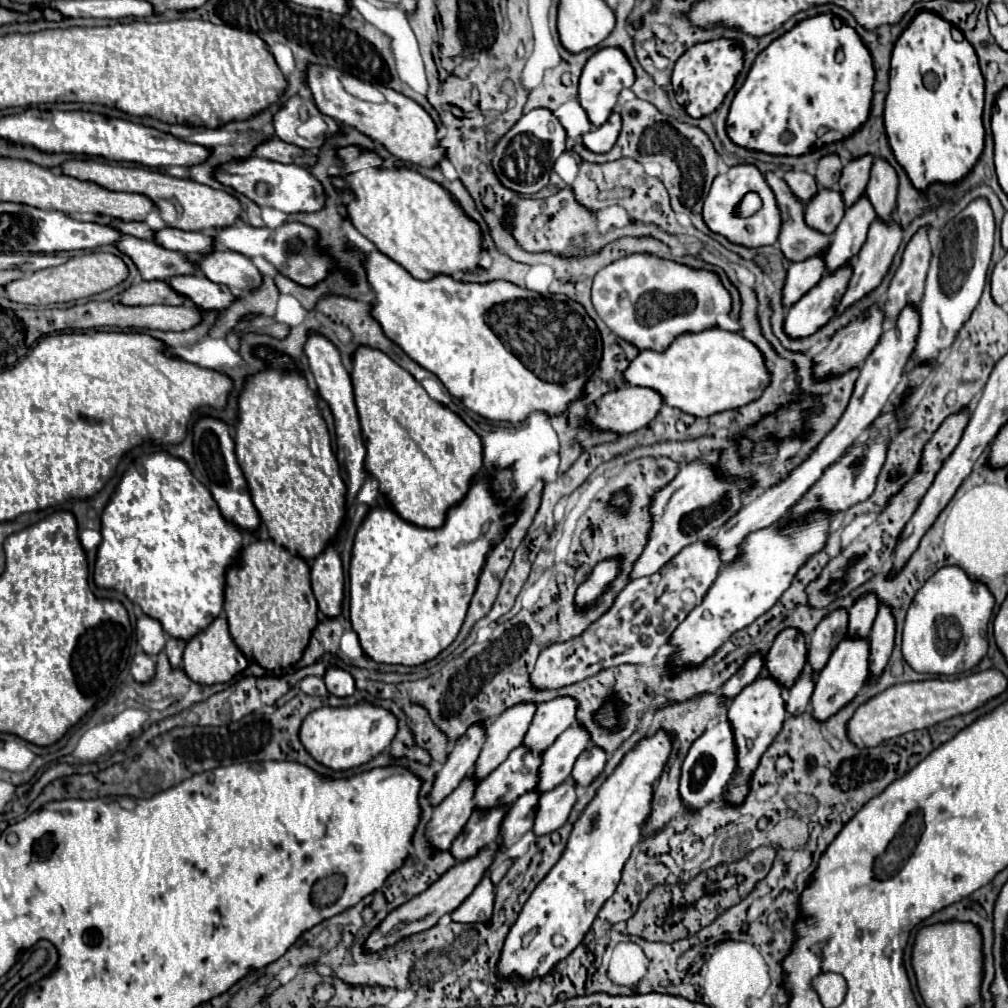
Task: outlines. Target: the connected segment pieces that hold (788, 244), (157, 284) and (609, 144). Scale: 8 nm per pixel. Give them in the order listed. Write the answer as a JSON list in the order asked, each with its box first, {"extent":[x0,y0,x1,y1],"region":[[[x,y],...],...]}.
[{"extent":[765,172,829,260],"region":[[[773,172],[765,174],[767,184],[775,192],[777,206],[781,210],[781,232],[779,232],[779,246],[789,260],[807,260],[815,254],[821,254],[827,244],[829,236],[821,234],[805,224],[803,218],[803,202],[791,192],[789,184]]]},{"extent":[121,280,185,306],"region":[[[151,280],[139,282],[133,288],[123,292],[121,302],[127,306],[141,306],[141,304],[185,304],[185,296],[177,294],[169,282],[165,280]]]},{"extent":[583,112,621,152],"region":[[[613,112],[605,124],[587,132],[583,136],[583,142],[591,152],[609,152],[617,142],[619,132],[621,132],[621,116],[619,112]]]}]

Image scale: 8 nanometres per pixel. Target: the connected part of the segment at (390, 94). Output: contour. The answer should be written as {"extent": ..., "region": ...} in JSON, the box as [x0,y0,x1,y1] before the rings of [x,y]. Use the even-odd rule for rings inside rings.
{"extent":[307,66,445,168],"region":[[[309,66],[309,70],[307,70],[309,88],[313,92],[317,108],[323,114],[331,116],[339,124],[357,128],[359,132],[363,132],[371,140],[379,142],[393,156],[397,156],[405,162],[413,162],[413,164],[425,166],[425,168],[439,166],[439,162],[445,158],[445,148],[439,146],[437,126],[435,126],[433,118],[425,112],[423,106],[419,106],[415,100],[411,100],[411,98],[407,98],[407,96],[403,96],[391,88],[385,88],[385,86],[381,90],[385,94],[385,104],[371,104],[371,102],[365,102],[365,100],[351,96],[343,88],[339,78],[341,78],[341,72],[335,68]]]}

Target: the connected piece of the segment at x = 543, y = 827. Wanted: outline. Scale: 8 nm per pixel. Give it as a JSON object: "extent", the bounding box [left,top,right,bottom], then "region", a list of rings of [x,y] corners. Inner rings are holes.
{"extent":[533,780,575,836],"region":[[[565,780],[563,784],[559,784],[559,788],[553,788],[551,792],[539,796],[535,824],[533,824],[535,836],[545,836],[561,828],[567,822],[573,804],[575,804],[573,780]]]}

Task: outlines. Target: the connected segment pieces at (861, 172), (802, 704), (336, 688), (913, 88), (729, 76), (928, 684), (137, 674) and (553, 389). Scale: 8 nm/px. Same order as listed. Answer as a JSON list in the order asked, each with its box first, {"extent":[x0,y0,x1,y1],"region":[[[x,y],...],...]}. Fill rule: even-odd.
[{"extent":[839,154,873,206],"region":[[[865,154],[865,156],[859,156],[855,160],[849,160],[843,166],[843,172],[839,178],[839,190],[841,190],[847,206],[855,204],[855,200],[859,200],[859,196],[865,194],[871,164],[873,164],[873,156]]]},{"extent":[785,670,813,716],"region":[[[805,670],[797,682],[789,688],[789,698],[787,698],[787,704],[785,704],[785,710],[787,714],[791,716],[799,716],[803,714],[807,708],[809,708],[809,700],[811,700],[811,692],[813,692],[813,676],[809,670]]]},{"extent":[323,668,355,698],"region":[[[329,668],[323,680],[327,684],[329,694],[333,694],[337,698],[347,698],[355,692],[355,680],[351,678],[349,672],[345,672],[341,668]]]},{"extent":[885,10,985,190],"region":[[[921,10],[895,42],[891,56],[891,88],[885,102],[885,128],[897,162],[905,168],[915,188],[925,190],[931,182],[959,182],[983,152],[983,100],[985,80],[981,76],[977,54],[967,40],[955,42],[951,24],[935,12]]]},{"extent":[671,38,743,118],"region":[[[719,38],[691,46],[675,62],[671,84],[675,90],[675,100],[687,110],[689,116],[701,118],[713,114],[723,102],[725,94],[733,88],[737,74],[743,68],[743,48],[735,40]]]},{"extent":[849,670,1007,748],"region":[[[999,670],[975,672],[971,676],[955,680],[923,680],[923,682],[897,684],[857,708],[857,712],[849,720],[849,736],[859,748],[871,748],[905,732],[923,730],[947,718],[967,714],[985,704],[989,698],[1001,694],[1005,688],[1007,688],[1007,678]]]},{"extent":[131,652,155,684],"region":[[[145,652],[135,654],[135,658],[131,662],[131,674],[141,684],[151,682],[155,678],[155,662],[153,662],[153,658],[147,656]]]},{"extent":[365,250,603,424],"region":[[[379,250],[365,258],[365,268],[375,292],[373,316],[387,338],[399,344],[425,370],[433,372],[451,396],[487,420],[517,424],[531,412],[545,412],[549,416],[565,414],[569,404],[583,398],[587,380],[599,368],[603,352],[601,334],[583,306],[565,294],[541,296],[505,280],[467,284],[451,276],[435,276],[423,282]]]}]

